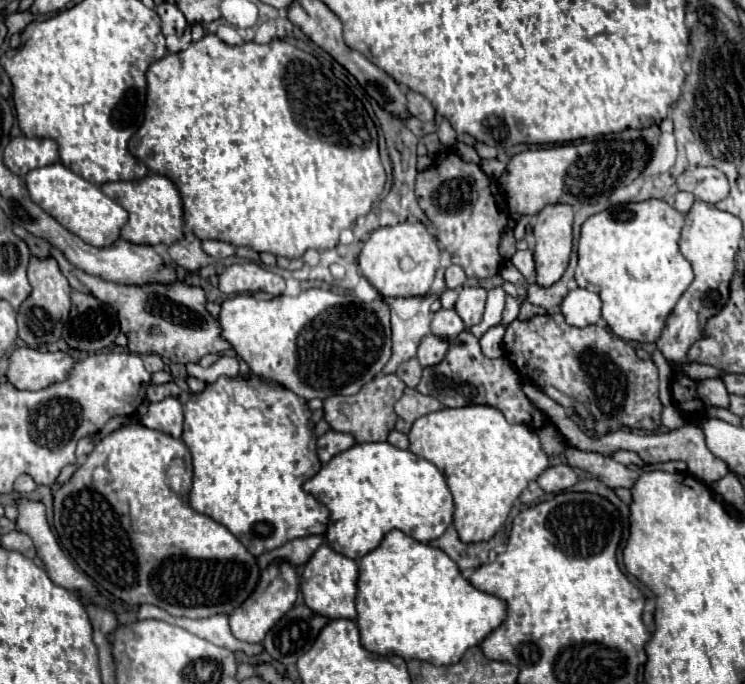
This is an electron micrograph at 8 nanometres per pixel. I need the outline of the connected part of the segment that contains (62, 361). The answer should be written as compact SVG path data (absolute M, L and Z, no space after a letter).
M15 347L7 361L7 381L17 389L27 391L37 391L49 387L49 383L63 381L73 367L73 357L65 351L41 353L31 347Z

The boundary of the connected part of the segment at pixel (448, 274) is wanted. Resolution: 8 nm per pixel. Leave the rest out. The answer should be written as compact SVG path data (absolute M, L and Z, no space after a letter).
M451 265L445 269L445 283L449 289L459 289L465 285L465 281L467 281L467 277L465 277L465 271L461 267Z

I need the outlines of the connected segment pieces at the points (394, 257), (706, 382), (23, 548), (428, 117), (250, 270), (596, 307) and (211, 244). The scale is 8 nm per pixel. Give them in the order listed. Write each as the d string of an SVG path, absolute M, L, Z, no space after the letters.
M397 223L375 229L359 253L359 271L383 297L423 297L439 269L439 245L423 223Z
M703 379L699 383L699 397L707 407L729 407L729 393L721 379Z
M11 531L11 533L3 535L3 537L1 537L1 545L3 545L5 549L17 551L17 553L29 557L29 559L35 557L35 545L33 545L31 537L25 535L25 533L21 533L21 531Z
M409 91L409 93L407 93L407 111L409 111L413 117L421 119L421 121L433 121L433 117L435 117L433 105L431 105L423 95L419 95L419 93L415 93L415 91Z
M239 263L219 275L219 289L223 293L265 291L271 295L281 295L285 291L285 279L257 263Z
M577 287L569 291L561 303L561 313L565 321L573 327L585 327L601 319L601 299L597 293Z
M203 241L201 247L213 259L225 259L225 257L235 255L235 247L229 243L223 243L223 241Z

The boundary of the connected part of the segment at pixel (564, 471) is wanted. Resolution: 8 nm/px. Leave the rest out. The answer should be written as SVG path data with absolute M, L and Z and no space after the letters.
M561 463L561 465L553 465L553 467L545 469L541 473L541 477L537 479L537 483L541 485L541 489L545 493L559 493L559 491L573 487L577 483L577 475L569 465Z

